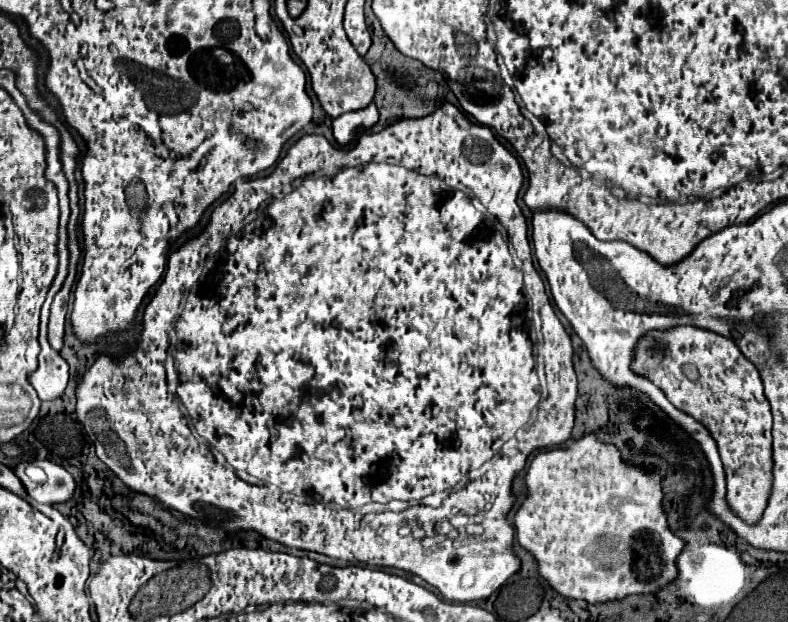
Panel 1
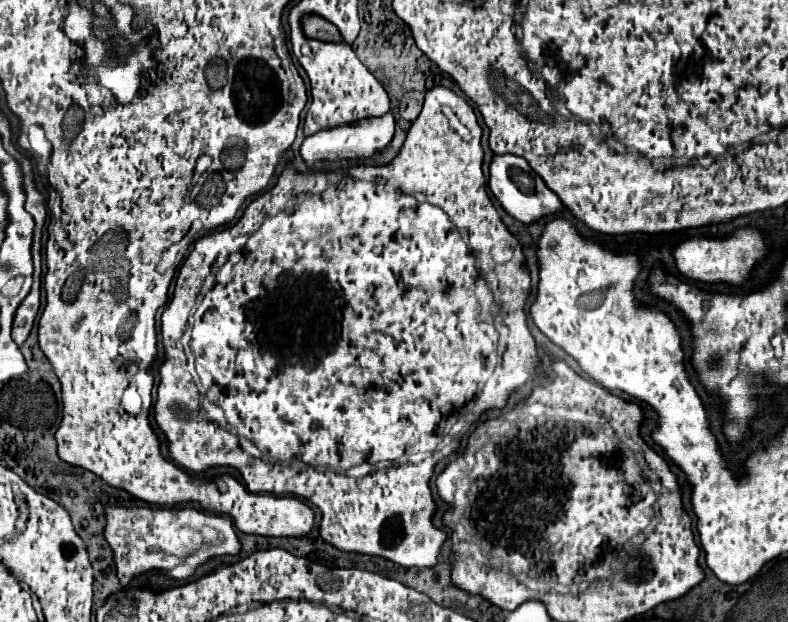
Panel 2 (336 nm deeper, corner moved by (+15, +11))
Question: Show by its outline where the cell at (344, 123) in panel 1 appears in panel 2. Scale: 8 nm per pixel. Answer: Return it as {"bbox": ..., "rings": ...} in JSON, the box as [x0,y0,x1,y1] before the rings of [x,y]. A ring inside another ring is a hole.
{"bbox":[301,114,395,168],"rings":[[[385,114],[381,118],[369,118],[361,120],[359,124],[349,124],[341,128],[329,128],[323,132],[317,132],[309,136],[301,146],[301,156],[307,162],[309,168],[313,168],[317,162],[337,162],[337,160],[363,160],[377,156],[383,148],[389,146],[395,134],[395,118],[393,114]]]}

